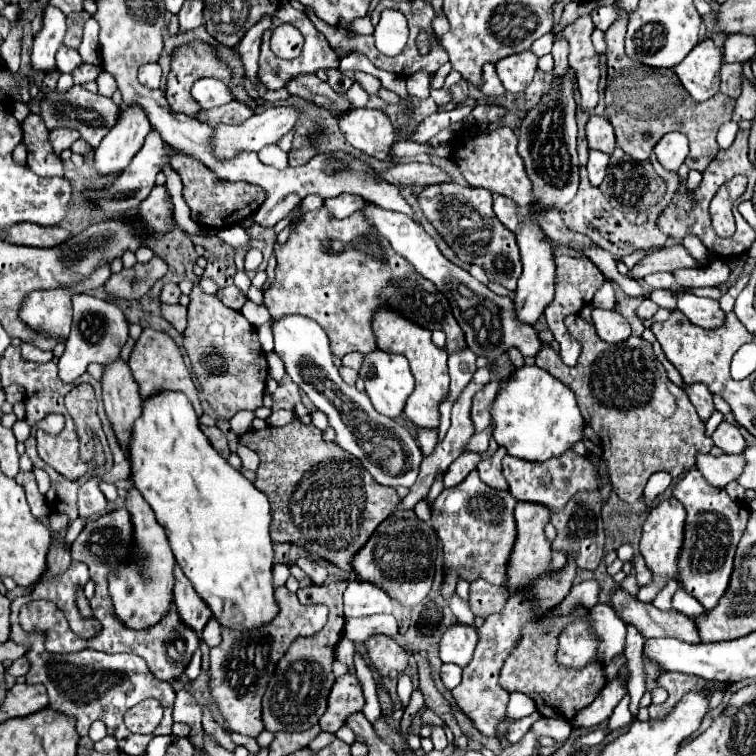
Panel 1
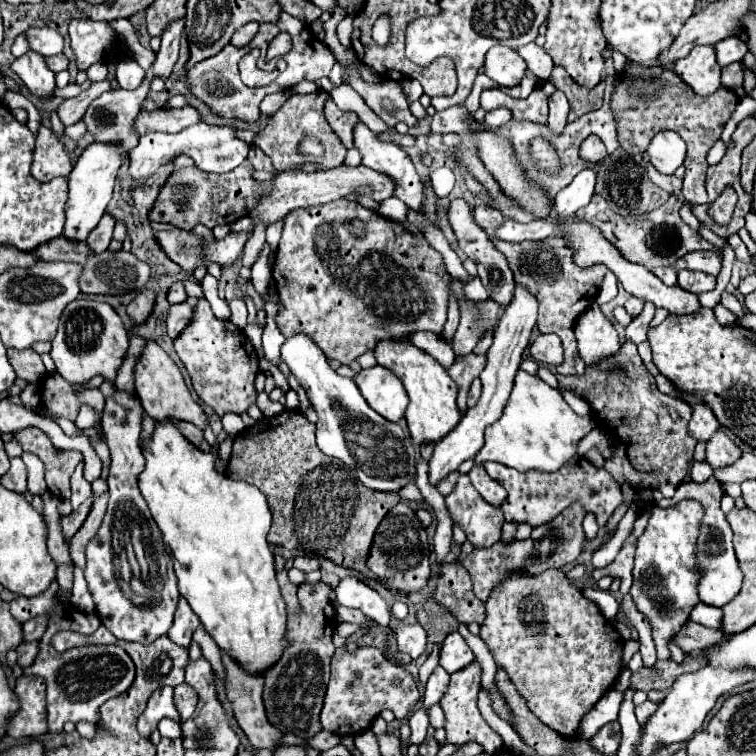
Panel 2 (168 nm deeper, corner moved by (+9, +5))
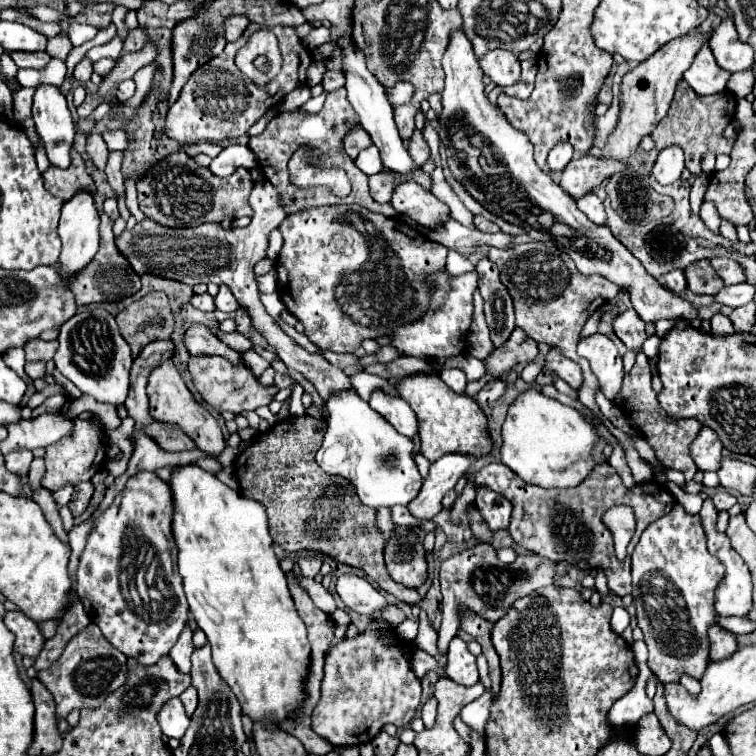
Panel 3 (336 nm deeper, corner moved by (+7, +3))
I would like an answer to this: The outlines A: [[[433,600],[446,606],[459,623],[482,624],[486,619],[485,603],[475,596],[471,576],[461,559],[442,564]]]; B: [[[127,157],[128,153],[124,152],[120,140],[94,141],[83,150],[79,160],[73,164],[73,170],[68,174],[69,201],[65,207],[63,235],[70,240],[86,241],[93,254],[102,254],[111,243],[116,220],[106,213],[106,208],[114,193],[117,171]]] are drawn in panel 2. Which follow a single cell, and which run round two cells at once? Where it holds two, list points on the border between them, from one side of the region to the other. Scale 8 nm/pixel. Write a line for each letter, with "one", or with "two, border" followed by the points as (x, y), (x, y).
A: one
B: two, border (105, 212), (88, 233), (86, 240)

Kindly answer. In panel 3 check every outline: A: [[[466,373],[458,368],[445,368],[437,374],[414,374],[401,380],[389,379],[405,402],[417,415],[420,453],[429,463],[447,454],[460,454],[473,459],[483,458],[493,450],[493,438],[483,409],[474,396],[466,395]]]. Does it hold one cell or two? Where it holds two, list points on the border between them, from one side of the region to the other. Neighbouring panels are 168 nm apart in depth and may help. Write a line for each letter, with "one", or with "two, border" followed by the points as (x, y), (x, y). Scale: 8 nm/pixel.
A: two, border (437, 373), (454, 391), (465, 394)

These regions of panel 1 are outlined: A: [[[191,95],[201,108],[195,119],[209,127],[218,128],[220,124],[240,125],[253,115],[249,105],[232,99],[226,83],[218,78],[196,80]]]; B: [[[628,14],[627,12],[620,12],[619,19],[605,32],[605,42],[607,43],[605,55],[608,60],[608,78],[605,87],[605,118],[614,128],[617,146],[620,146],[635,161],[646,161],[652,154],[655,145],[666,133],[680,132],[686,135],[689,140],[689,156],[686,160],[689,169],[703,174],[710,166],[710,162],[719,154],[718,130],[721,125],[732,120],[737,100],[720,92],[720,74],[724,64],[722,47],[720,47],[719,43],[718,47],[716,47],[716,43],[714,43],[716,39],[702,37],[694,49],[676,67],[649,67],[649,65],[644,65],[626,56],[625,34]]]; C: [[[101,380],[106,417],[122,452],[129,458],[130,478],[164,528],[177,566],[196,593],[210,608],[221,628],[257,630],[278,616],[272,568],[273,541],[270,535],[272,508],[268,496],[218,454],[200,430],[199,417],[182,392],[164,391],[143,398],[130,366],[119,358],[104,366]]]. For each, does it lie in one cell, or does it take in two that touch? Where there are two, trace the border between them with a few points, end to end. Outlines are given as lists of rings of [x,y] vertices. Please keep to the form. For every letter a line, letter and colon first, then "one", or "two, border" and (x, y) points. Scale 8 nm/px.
A: two, border (233, 100), (221, 105), (201, 108)
B: two, border (673, 67), (677, 79), (695, 100), (703, 101), (719, 92)
C: two, border (143, 398), (142, 411), (135, 419), (130, 433), (128, 456)

